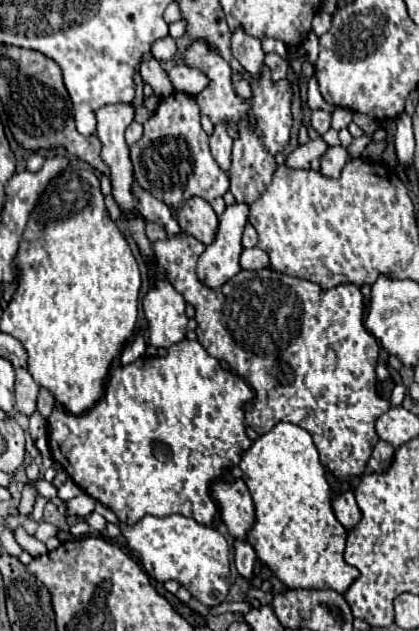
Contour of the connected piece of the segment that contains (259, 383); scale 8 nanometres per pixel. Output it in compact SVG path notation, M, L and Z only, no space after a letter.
M185 233L176 234L172 238L160 240L154 244L154 254L158 266L164 270L164 278L174 286L178 294L184 296L188 304L196 308L196 334L198 342L218 360L228 362L228 366L246 380L250 372L250 388L254 398L246 408L246 424L258 434L266 434L278 422L292 422L306 432L310 432L320 462L338 476L338 480L350 480L354 476L364 474L366 460L370 458L376 442L380 440L376 434L376 418L390 410L386 399L378 396L376 390L376 360L378 360L378 342L370 330L364 326L364 304L360 288L354 284L342 284L328 292L322 292L320 286L302 280L276 274L276 284L266 286L268 278L262 280L262 272L258 272L256 286L248 284L246 274L238 274L234 280L224 286L212 290L204 286L196 274L196 262L204 252L204 244Z

